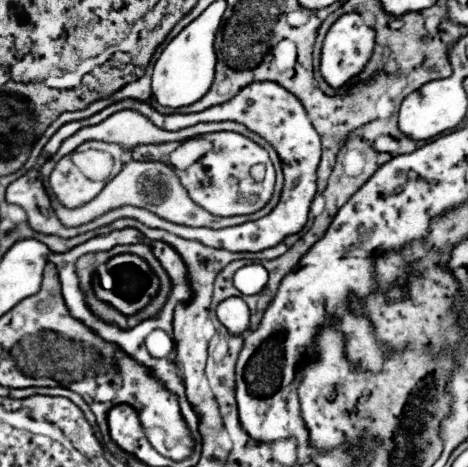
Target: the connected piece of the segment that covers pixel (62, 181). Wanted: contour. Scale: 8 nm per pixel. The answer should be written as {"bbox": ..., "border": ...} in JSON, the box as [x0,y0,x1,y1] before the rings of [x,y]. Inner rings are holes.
{"bbox":[50,156,102,208],"border":[[[64,156],[50,174],[50,186],[66,208],[76,208],[90,202],[102,190],[102,182],[88,180],[72,164],[72,156]]]}

